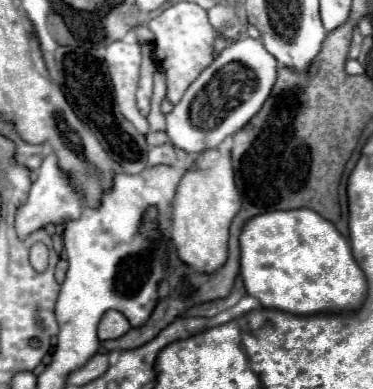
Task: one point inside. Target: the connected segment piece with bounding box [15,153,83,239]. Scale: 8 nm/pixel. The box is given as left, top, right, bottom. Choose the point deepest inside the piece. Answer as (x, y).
(52, 199)

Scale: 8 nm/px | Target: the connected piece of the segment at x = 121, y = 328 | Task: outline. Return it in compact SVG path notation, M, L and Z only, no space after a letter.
M107 311L101 321L99 321L99 339L107 341L107 339L119 339L121 335L125 335L131 329L129 319L119 313L119 311Z

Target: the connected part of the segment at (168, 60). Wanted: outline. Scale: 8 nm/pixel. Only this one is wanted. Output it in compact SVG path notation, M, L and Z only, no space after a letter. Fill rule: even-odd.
M175 3L167 7L161 15L151 19L147 27L153 31L155 41L155 59L165 75L167 83L167 101L173 105L179 103L187 87L199 77L199 73L213 63L213 41L217 37L215 29L207 19L207 11L195 3Z

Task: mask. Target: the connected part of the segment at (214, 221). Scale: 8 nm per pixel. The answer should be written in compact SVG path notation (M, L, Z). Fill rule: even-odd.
M217 149L201 151L193 167L183 175L171 201L171 243L177 249L179 259L191 269L203 273L217 271L227 261L229 227L239 213L239 193L233 181L233 165L229 153Z

